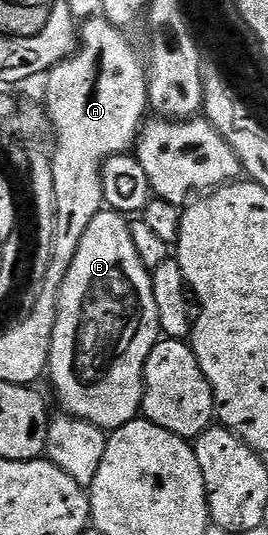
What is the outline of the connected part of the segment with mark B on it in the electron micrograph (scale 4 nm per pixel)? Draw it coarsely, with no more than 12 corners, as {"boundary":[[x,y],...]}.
{"boundary":[[101,210],[59,290],[49,380],[108,433],[160,338],[131,223]]}

